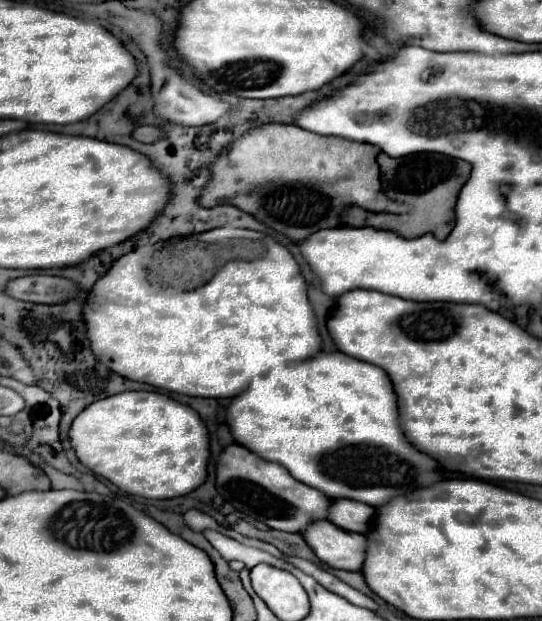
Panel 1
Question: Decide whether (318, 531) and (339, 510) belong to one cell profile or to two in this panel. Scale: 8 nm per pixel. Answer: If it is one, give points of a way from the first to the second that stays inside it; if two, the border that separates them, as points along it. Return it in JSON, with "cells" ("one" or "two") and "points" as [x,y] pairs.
{"cells":"two","points":[[327,519],[329,522],[335,524],[335,526],[338,526],[340,529],[348,530],[349,532],[358,532],[365,535]]}

